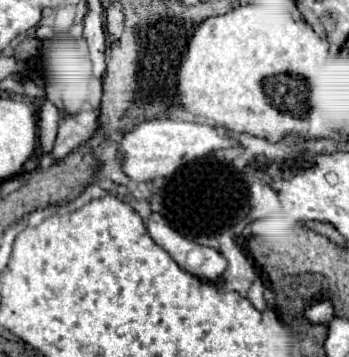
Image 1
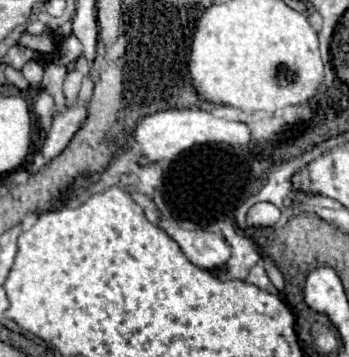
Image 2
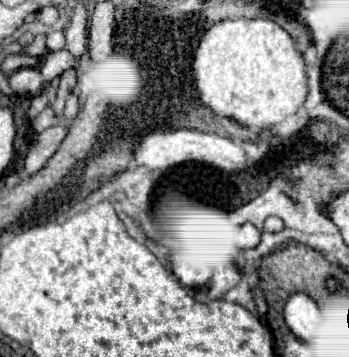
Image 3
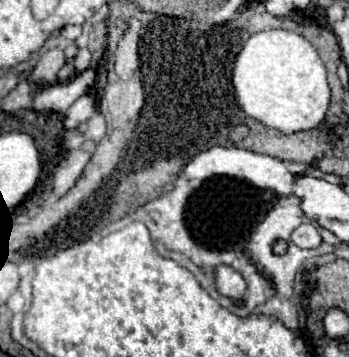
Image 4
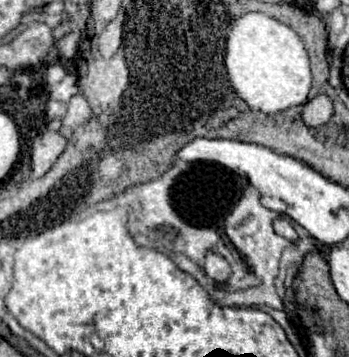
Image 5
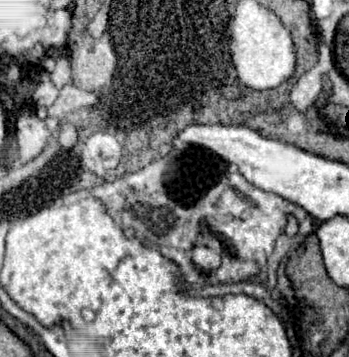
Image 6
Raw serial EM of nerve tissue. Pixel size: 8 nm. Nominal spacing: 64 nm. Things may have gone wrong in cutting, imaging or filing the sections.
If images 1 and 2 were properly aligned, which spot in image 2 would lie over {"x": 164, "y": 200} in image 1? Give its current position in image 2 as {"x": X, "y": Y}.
{"x": 165, "y": 189}

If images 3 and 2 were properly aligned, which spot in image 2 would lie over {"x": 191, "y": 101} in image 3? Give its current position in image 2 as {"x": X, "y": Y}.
{"x": 201, "y": 84}

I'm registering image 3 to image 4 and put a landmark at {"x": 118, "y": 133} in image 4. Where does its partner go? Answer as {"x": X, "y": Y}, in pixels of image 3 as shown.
{"x": 88, "y": 117}

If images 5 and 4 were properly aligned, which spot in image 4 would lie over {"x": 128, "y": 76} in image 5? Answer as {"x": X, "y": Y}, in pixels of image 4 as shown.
{"x": 144, "y": 97}

